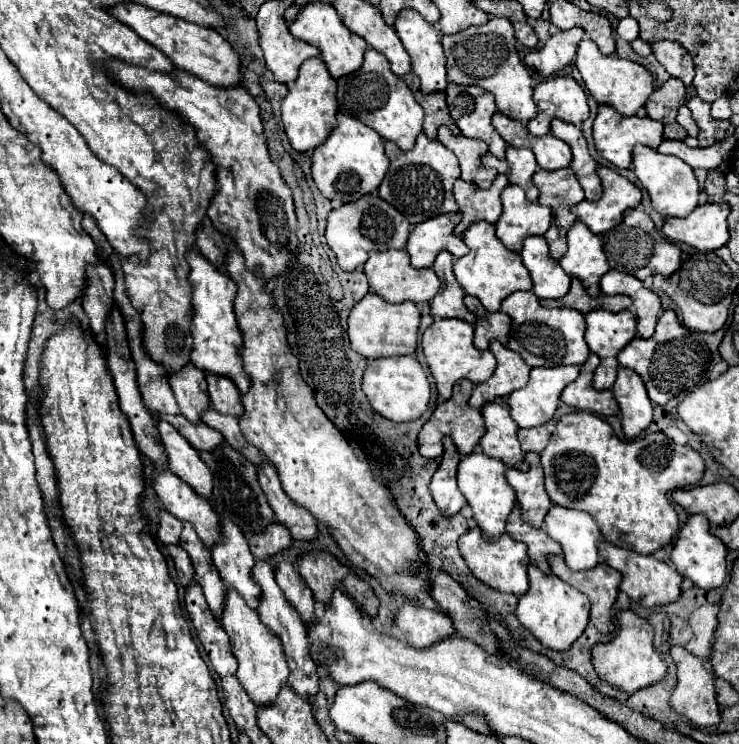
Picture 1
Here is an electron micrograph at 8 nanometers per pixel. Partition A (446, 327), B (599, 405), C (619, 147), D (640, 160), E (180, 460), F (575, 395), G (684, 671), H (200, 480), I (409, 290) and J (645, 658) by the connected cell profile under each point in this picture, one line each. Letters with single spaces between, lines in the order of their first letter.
A
B F
C
D
E H
G
I
J

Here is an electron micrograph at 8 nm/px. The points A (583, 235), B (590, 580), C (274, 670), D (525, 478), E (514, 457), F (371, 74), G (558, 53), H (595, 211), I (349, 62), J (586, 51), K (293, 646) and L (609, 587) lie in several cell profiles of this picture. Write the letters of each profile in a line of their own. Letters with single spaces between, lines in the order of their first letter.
A
B L
C
D
E
F
G
H
I
J
K

